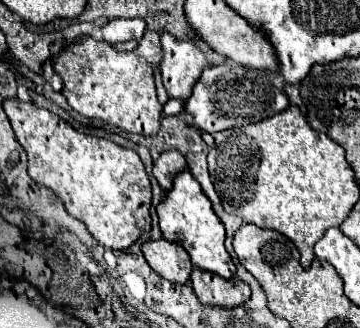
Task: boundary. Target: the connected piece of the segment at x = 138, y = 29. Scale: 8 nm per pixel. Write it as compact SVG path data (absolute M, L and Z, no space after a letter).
M132 18L132 20L110 20L104 28L104 40L108 44L116 44L116 42L128 42L128 40L140 40L142 34L146 30L146 22L142 22L142 18Z

